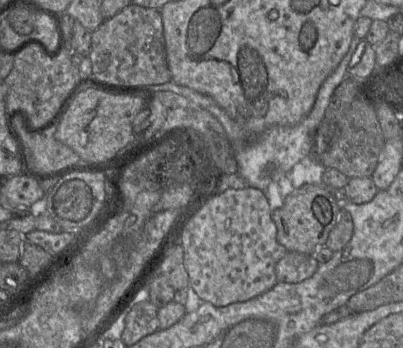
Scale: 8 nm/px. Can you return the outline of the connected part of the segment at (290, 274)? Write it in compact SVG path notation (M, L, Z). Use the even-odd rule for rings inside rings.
M287 251L277 262L275 274L278 282L298 283L310 278L318 266L319 262L311 254Z

